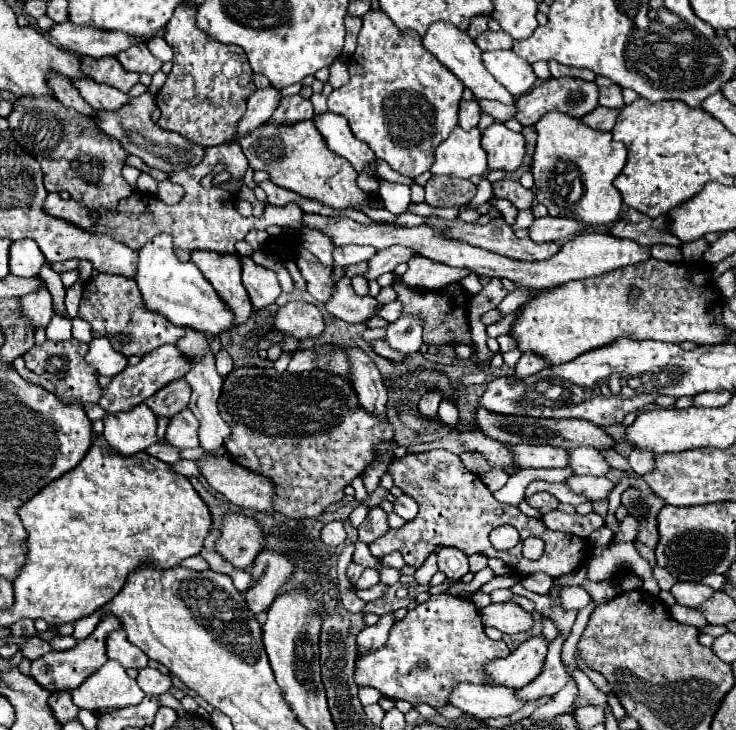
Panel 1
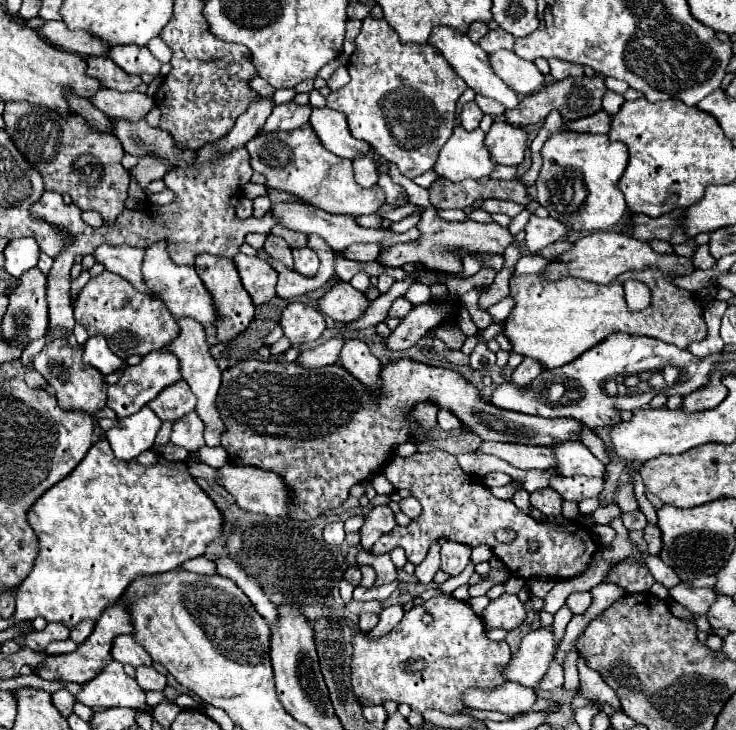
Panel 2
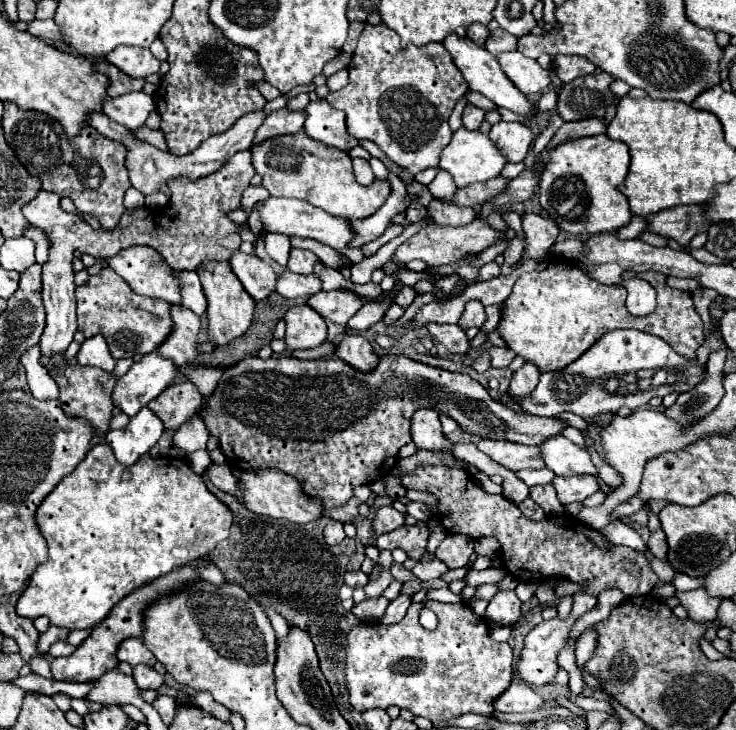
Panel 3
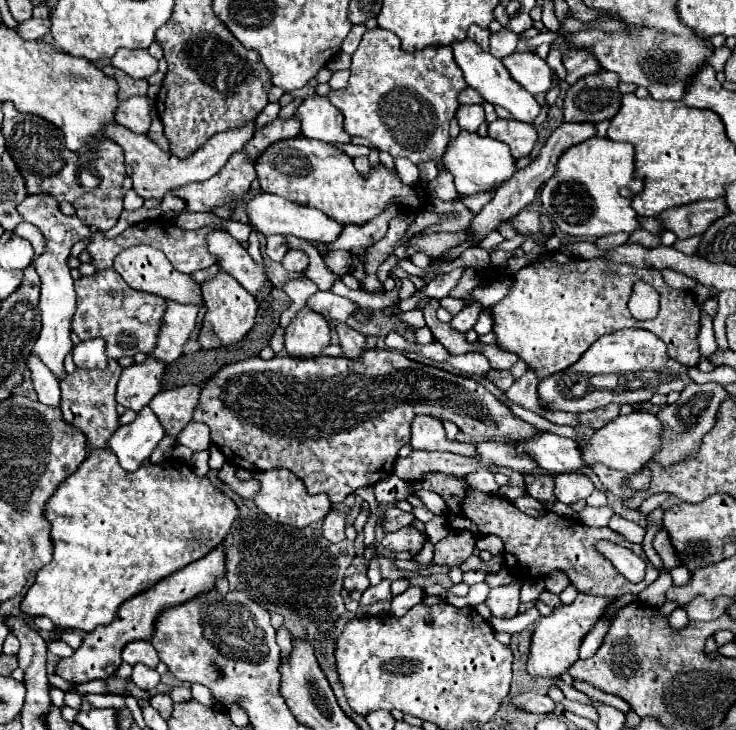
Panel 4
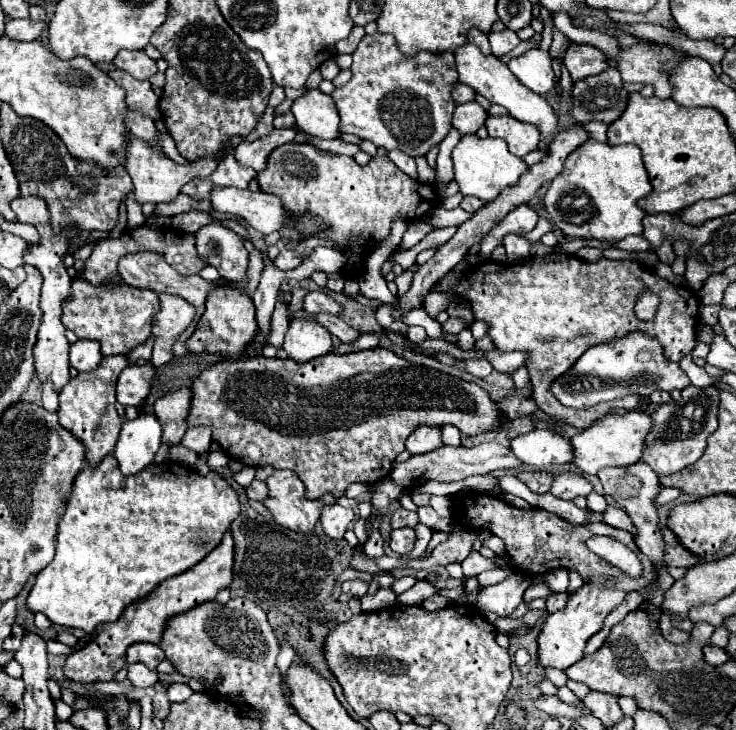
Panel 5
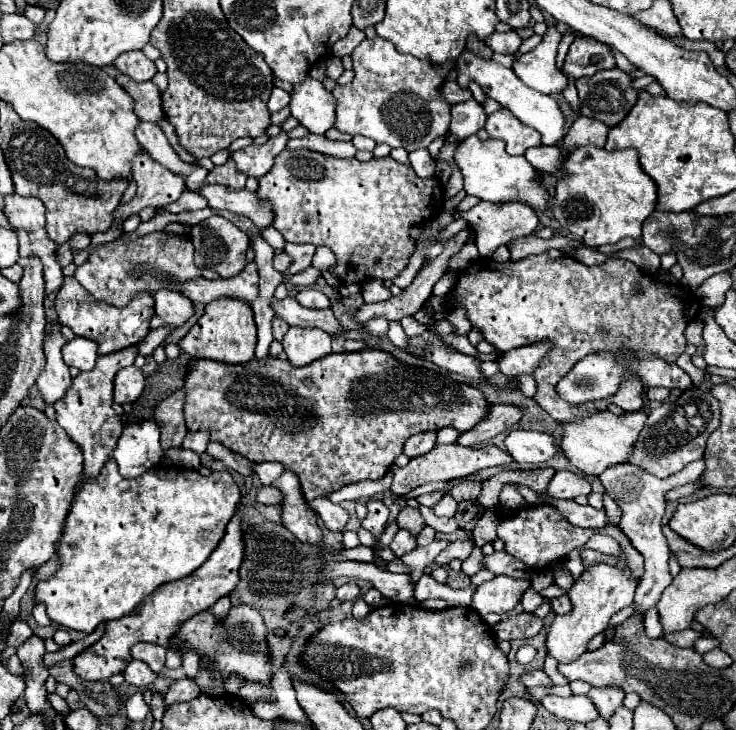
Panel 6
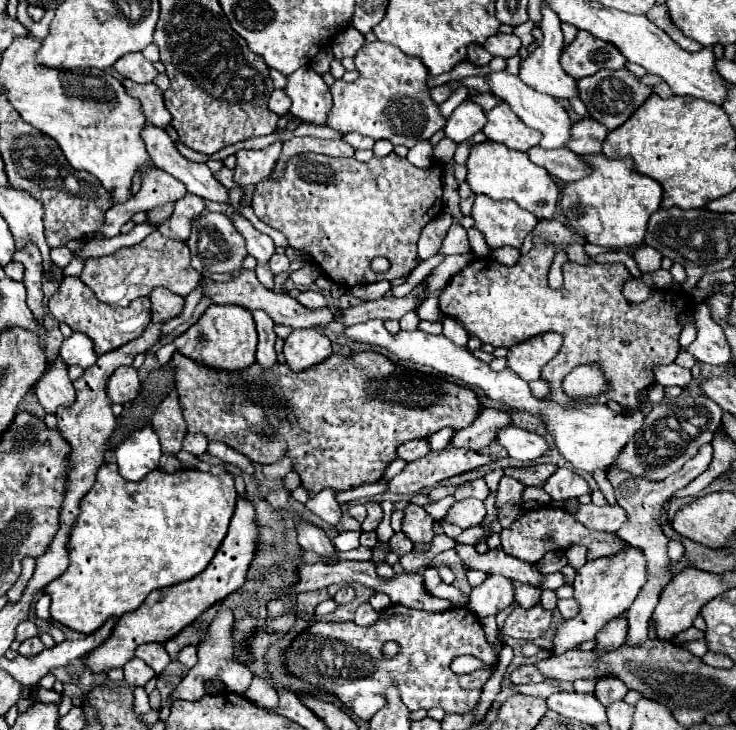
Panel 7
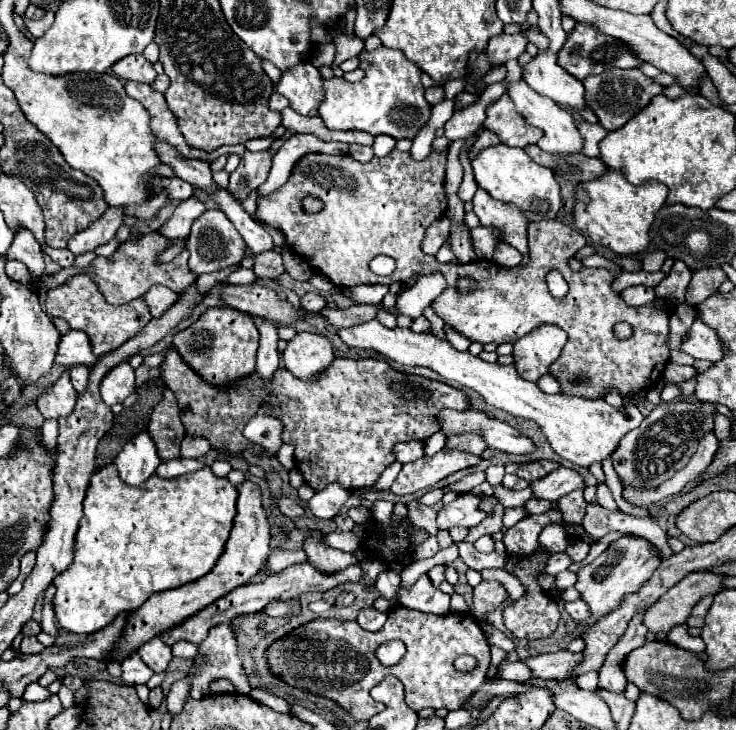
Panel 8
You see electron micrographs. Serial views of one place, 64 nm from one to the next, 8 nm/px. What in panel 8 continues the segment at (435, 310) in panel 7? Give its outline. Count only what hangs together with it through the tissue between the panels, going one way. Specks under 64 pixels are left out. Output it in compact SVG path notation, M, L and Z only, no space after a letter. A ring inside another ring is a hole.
M428 306L428 308L422 312L422 316L426 316L426 318L430 320L430 324L432 324L432 334L444 338L444 320L432 310L432 306Z

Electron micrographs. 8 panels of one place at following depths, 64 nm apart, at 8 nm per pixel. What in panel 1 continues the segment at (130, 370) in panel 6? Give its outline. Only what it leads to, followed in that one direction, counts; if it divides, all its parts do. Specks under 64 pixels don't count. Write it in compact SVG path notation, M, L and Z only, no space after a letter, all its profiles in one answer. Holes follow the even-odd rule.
M168 344L168 346L160 346L152 352L148 352L148 356L142 356L140 364L136 366L126 366L120 374L116 374L112 378L112 382L104 388L98 406L102 406L106 412L122 412L122 410L130 410L138 404L142 404L146 398L150 398L152 394L156 394L162 386L166 386L172 380L182 378L188 368L190 368L192 360L182 354L176 346Z

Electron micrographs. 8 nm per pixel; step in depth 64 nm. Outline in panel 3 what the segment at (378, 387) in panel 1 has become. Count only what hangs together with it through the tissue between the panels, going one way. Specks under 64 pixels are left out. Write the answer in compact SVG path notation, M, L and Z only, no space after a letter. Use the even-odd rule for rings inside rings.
M346 334L342 344L336 350L336 358L346 362L348 366L356 368L358 372L372 372L378 364L378 356L372 352L372 346L364 336Z

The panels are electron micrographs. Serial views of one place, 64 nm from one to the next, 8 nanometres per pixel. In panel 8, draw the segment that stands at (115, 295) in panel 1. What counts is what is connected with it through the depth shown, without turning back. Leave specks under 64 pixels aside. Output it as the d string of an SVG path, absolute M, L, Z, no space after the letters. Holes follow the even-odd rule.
M78 274L78 276L68 278L64 284L52 288L46 298L46 310L54 318L64 318L72 330L82 330L88 334L96 356L116 350L126 340L134 338L138 332L142 332L142 328L152 320L144 300L132 300L122 306L110 306L102 298L104 296L98 292L96 284L86 274Z

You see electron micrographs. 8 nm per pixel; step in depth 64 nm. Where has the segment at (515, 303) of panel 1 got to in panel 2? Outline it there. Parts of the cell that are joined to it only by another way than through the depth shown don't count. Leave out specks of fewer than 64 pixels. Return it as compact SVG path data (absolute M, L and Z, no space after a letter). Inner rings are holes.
M506 296L506 298L500 300L498 304L494 304L494 306L488 310L488 314L494 316L494 322L502 322L502 320L506 320L506 318L510 316L512 308L514 308L514 298L512 298L512 296Z

